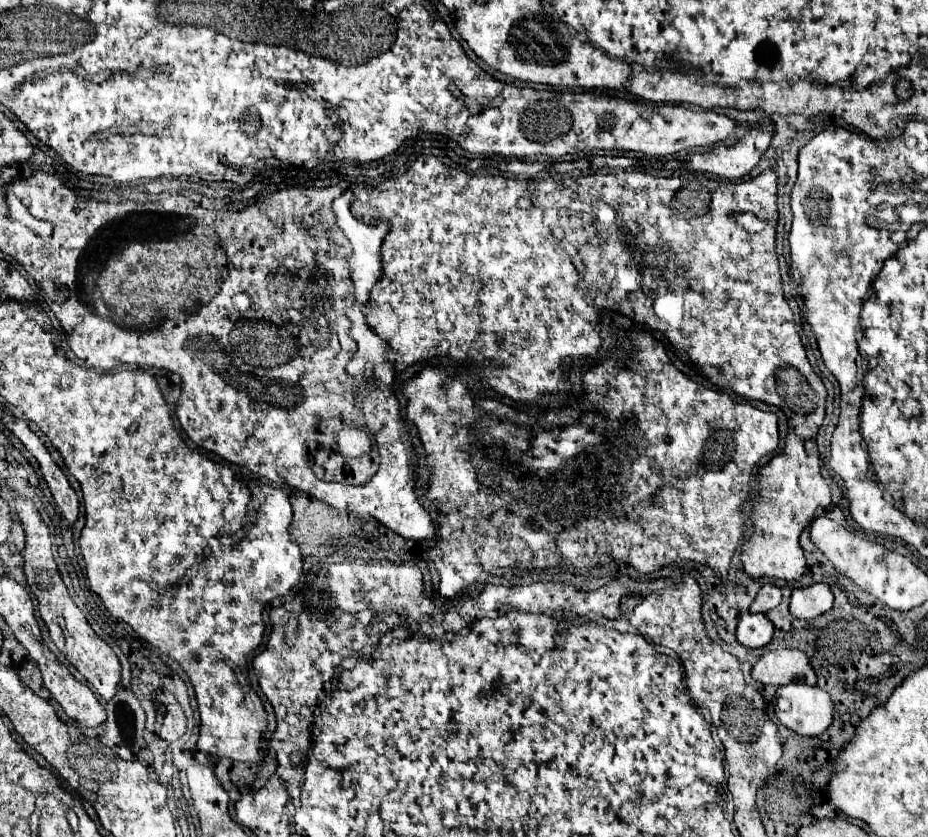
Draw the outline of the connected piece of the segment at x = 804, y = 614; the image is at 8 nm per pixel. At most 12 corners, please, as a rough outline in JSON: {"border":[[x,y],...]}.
{"border":[[827,583],[791,593],[789,611],[813,619],[833,607]]}

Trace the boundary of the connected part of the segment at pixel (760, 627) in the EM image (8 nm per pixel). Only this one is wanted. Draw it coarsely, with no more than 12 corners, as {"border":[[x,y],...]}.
{"border":[[763,613],[739,619],[737,639],[749,649],[765,647],[773,623]]}

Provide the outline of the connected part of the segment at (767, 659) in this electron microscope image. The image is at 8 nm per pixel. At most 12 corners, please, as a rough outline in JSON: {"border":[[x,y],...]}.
{"border":[[799,649],[761,655],[751,677],[775,687],[815,685],[813,667]]}

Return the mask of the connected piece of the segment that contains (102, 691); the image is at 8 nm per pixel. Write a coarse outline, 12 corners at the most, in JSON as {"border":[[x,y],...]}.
{"border":[[21,493],[25,577],[59,651],[111,699],[119,659],[69,597],[49,529]]}

